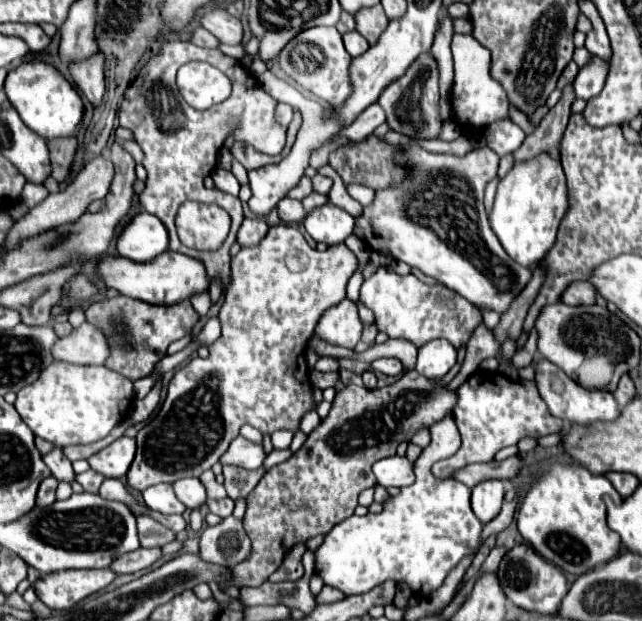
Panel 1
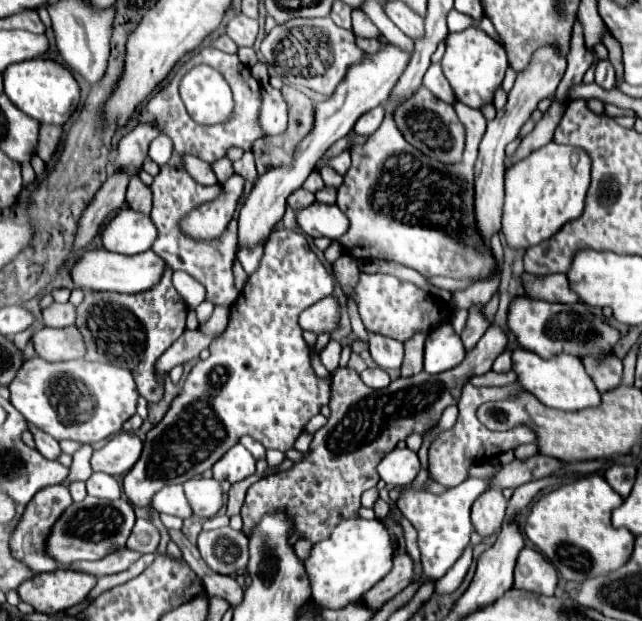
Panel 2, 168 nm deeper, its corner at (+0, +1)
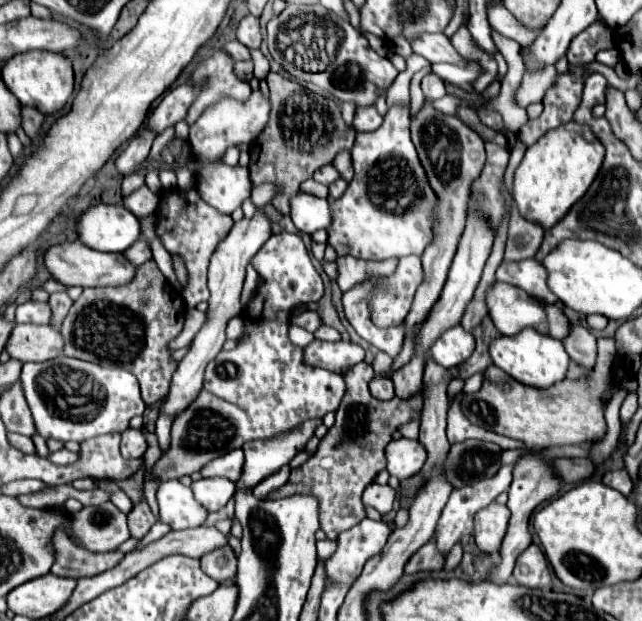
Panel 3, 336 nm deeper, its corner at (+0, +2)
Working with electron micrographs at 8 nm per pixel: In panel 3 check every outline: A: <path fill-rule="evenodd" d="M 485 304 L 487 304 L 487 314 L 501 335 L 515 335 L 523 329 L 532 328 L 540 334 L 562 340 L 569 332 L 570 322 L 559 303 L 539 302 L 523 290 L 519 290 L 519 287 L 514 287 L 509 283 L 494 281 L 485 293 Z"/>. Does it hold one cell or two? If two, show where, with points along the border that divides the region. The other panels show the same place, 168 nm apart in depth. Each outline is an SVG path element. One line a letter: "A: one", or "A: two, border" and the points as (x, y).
A: one

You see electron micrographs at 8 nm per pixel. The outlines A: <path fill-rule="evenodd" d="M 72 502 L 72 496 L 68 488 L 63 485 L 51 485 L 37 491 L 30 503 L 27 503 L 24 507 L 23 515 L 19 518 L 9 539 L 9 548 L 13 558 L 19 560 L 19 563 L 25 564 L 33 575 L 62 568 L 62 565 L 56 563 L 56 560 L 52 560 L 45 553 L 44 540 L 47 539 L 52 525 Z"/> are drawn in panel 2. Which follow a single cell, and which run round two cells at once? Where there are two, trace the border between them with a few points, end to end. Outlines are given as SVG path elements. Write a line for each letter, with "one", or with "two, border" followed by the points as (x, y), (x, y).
A: one

